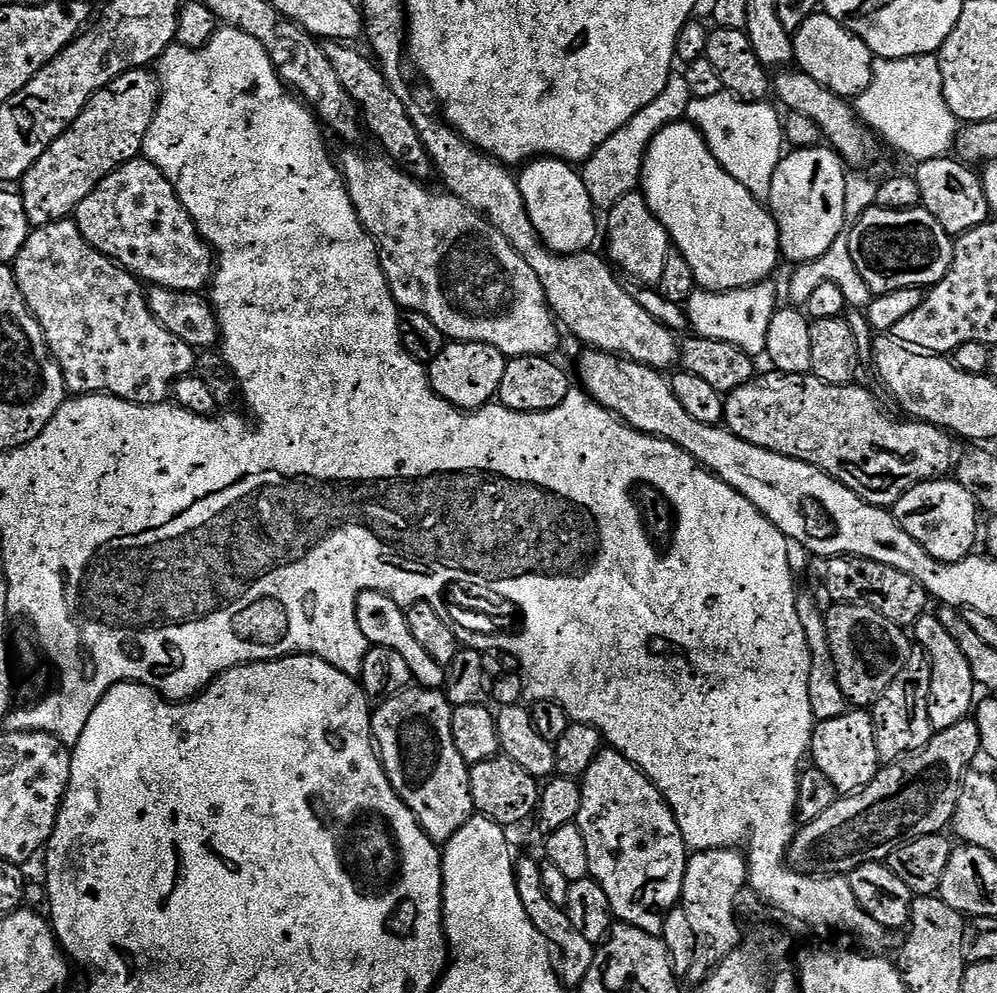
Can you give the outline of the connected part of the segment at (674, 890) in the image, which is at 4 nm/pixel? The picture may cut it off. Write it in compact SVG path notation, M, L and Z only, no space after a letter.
M611 746L601 748L598 758L590 762L590 770L586 770L580 780L580 789L582 810L578 810L575 823L586 841L586 854L590 857L589 877L600 883L602 890L606 890L612 915L619 923L646 930L646 934L651 936L663 937L664 919L668 917L668 911L680 903L682 878L686 874L690 855L690 849L682 838L682 830L678 830L672 807L664 800L652 779Z

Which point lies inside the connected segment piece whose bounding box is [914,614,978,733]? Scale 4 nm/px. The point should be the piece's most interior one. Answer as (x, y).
(953, 689)

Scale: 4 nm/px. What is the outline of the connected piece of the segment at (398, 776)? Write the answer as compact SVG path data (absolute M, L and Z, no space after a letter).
M409 686L404 692L383 701L372 714L372 738L386 774L396 793L418 818L424 833L438 846L447 844L451 836L458 834L458 830L462 830L462 826L474 814L468 773L470 765L464 761L462 754L458 754L458 746L454 746L452 710L452 703L443 691Z

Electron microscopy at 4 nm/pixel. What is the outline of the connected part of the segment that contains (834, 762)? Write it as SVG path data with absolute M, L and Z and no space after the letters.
M849 710L838 718L822 720L815 725L810 760L830 782L834 782L837 793L855 794L876 778L882 761L874 742L875 729L871 715L864 710Z

